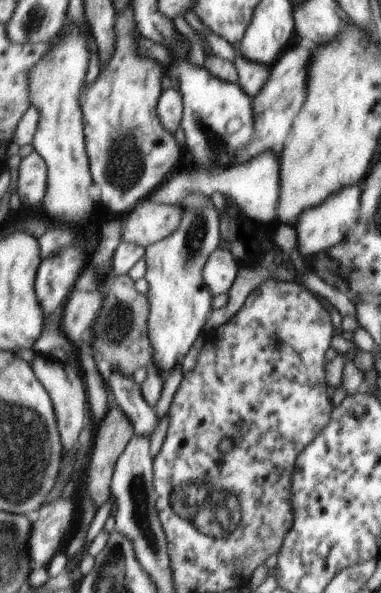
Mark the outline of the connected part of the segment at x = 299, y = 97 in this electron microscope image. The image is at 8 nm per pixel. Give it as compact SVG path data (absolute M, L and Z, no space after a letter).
M305 43L301 48L293 48L293 50L287 50L287 54L282 52L281 55L272 62L269 66L269 78L263 82L261 90L253 97L253 115L255 124L255 134L251 140L251 144L239 152L237 156L237 162L235 164L241 164L245 162L247 158L259 154L261 150L267 150L267 152L275 152L281 156L281 146L283 146L283 140L287 138L287 132L289 132L289 126L293 122L293 118L297 116L298 111L301 110L302 104L305 102L305 90L307 86L307 64L309 64L309 56L311 52L307 50L309 44Z

